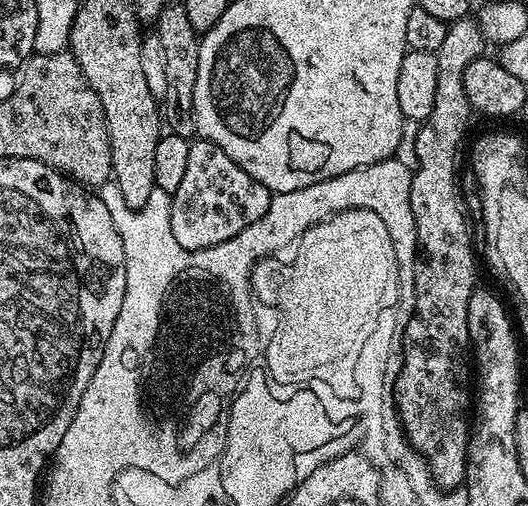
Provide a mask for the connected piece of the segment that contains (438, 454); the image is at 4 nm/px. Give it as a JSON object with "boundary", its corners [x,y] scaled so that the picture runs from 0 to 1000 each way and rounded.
{"boundary":[[[886,32],[866,40],[848,49],[843,63],[843,79],[835,85],[835,95],[824,101],[828,111],[828,190],[820,196],[820,221],[813,221],[813,229],[794,243],[794,261],[788,273],[788,312],[790,324],[778,346],[778,370],[775,372],[775,403],[782,411],[782,427],[790,443],[790,490],[792,502],[786,506],[786,526],[782,536],[782,575],[786,579],[786,613],[780,628],[773,636],[773,644],[761,652],[763,680],[763,751],[756,755],[756,792],[763,810],[765,834],[773,848],[773,874],[809,911],[809,925],[816,933],[816,947],[824,951],[824,958],[833,968],[862,968],[879,958],[884,941],[884,875],[888,872],[888,820],[896,810],[896,708],[892,690],[892,666],[888,664],[888,585],[903,569],[900,557],[900,502],[892,496],[892,455],[884,449],[884,423],[877,417],[877,391],[869,385],[869,368],[862,362],[862,326],[867,324],[869,285],[877,271],[884,265],[884,239],[896,233],[896,219],[888,198],[881,190],[881,166],[877,152],[881,150],[881,134],[888,134],[888,126],[896,126],[896,119],[917,113],[919,77],[905,42],[898,34]]]}

